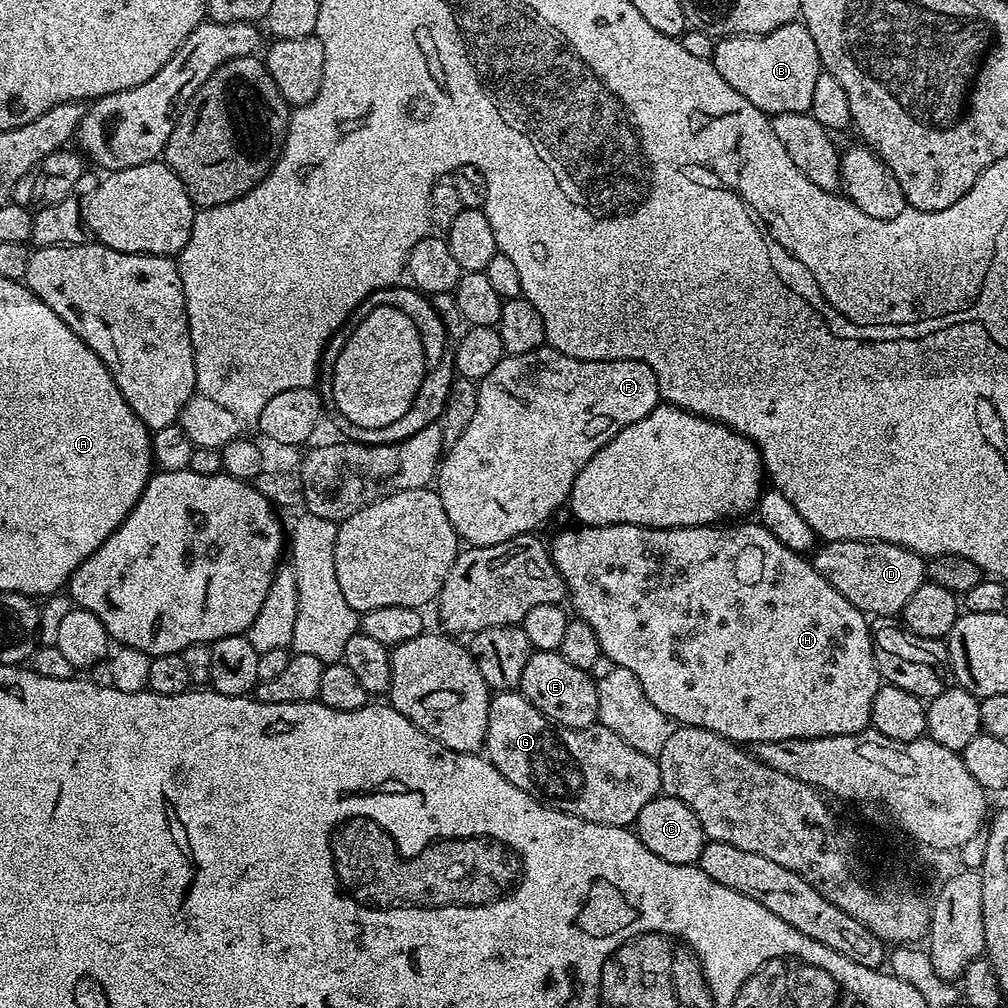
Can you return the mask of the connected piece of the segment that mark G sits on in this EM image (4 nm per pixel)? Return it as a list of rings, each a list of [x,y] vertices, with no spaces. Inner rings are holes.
[[[519,690],[497,692],[491,697],[483,751],[506,782],[518,786],[518,790],[530,794],[541,804],[586,822],[628,828],[635,825],[642,806],[662,792],[660,766],[653,757],[639,753],[599,722],[588,728],[561,728],[544,717]]]

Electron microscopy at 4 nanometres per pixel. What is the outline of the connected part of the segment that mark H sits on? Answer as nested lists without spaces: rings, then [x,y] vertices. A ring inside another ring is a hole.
[[[732,522],[727,526],[713,526],[711,524],[703,524],[701,528],[643,528],[637,524],[607,524],[606,526],[575,526],[576,528],[568,528],[565,532],[557,534],[553,540],[550,540],[550,555],[554,566],[558,570],[558,574],[562,574],[564,579],[564,587],[566,589],[567,599],[572,600],[571,611],[575,613],[581,620],[585,620],[590,626],[590,630],[594,630],[594,638],[598,638],[598,646],[605,661],[609,665],[625,667],[637,676],[637,680],[642,691],[647,698],[662,712],[680,726],[690,728],[705,728],[719,736],[725,736],[741,746],[755,746],[761,744],[763,740],[785,740],[786,738],[826,738],[827,736],[841,736],[842,734],[854,734],[862,732],[872,723],[872,707],[874,706],[874,694],[880,689],[881,679],[880,672],[876,668],[876,659],[874,658],[874,650],[872,649],[872,629],[870,620],[865,613],[860,612],[850,602],[846,602],[846,598],[842,598],[842,594],[838,594],[838,590],[834,590],[834,586],[830,586],[830,582],[826,582],[826,578],[822,578],[822,574],[818,574],[818,570],[814,570],[811,559],[805,558],[801,553],[790,550],[786,546],[782,546],[782,542],[778,542],[778,538],[774,538],[774,534],[770,534],[770,530],[766,530],[758,522],[752,524],[744,524],[748,522]]]

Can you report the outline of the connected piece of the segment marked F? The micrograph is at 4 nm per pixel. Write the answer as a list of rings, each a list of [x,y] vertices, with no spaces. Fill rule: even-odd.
[[[547,346],[530,354],[505,354],[478,387],[478,410],[470,426],[445,451],[434,481],[450,526],[461,541],[477,548],[535,533],[539,524],[565,507],[582,466],[627,424],[646,418],[662,400],[658,378],[646,362],[579,360]]]

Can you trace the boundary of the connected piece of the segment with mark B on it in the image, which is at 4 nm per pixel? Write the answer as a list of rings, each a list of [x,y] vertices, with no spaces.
[[[793,22],[786,26],[778,26],[778,30],[770,30],[765,36],[725,36],[716,40],[716,49],[711,58],[712,65],[758,110],[767,112],[769,117],[787,112],[806,112],[814,99],[814,85],[818,82],[820,73],[820,59],[818,46],[814,46],[814,38],[810,38],[810,30],[803,22]]]

